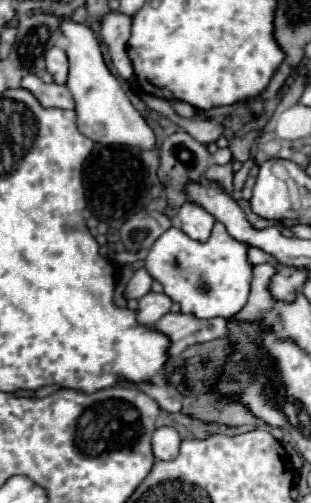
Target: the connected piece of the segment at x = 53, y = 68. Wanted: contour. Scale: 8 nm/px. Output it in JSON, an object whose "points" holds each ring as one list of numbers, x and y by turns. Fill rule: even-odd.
{"points":[[53,46,47,50,45,60,47,60,47,72,53,74,55,82,65,84,67,82,67,54,61,48]]}

